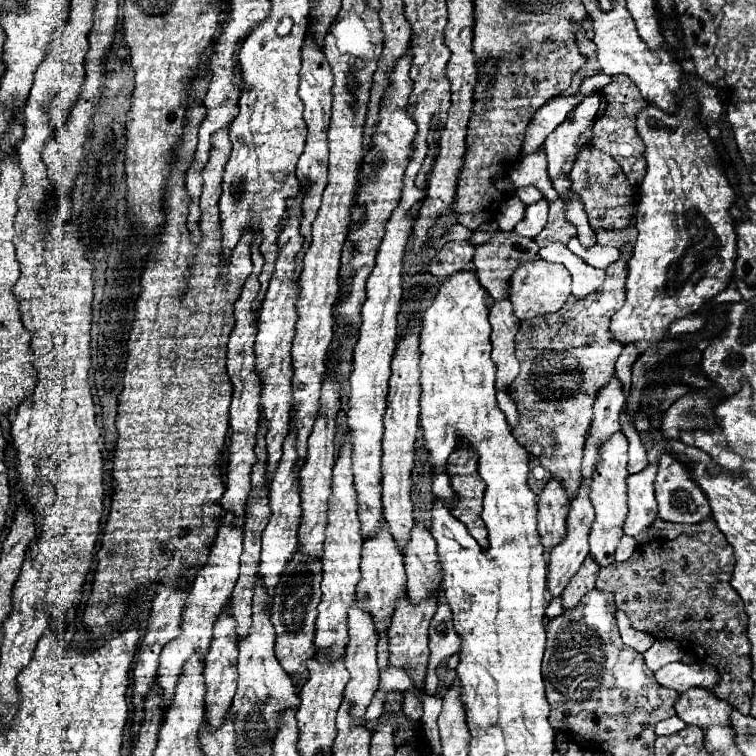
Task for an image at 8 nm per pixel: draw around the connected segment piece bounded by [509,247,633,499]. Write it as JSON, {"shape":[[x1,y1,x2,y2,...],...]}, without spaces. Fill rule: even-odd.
{"shape":[[625,247,621,249,623,259,613,263,607,269,607,279,605,285,601,285,601,289,597,289,597,293,591,293,585,299,577,299,577,297,569,297,569,301,563,305,563,309,559,309,557,313,545,315,545,317,535,317,529,321,521,323,521,329,541,329,539,335,535,337,535,341,527,339,527,335,523,331,517,333,515,339,515,353,517,359,521,363,521,373,517,375,517,379,509,385,509,393,517,403,517,411,519,411,519,423,511,429,513,437,533,455,539,459,539,463,551,471,553,475,561,477,561,483,565,485,565,489,569,489,569,499,573,497,573,493,577,491,577,485,581,481,579,477,579,469,581,469,581,453,583,453,583,443,585,443,585,429,589,427,591,421,591,409,593,409,593,397,597,393,597,389,601,385,605,385,605,381,613,375,615,371,615,361,623,349,621,341,615,341,611,337,611,317,615,311,621,309,623,301,625,301,625,277,627,277,627,261,633,253,633,247],[581,383,591,383,591,391,581,391]]}

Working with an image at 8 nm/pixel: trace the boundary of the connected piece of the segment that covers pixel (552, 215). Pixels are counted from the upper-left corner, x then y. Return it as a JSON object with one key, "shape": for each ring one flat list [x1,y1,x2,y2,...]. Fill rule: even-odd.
{"shape":[[561,199,553,201,551,207,549,207,549,221,547,221,545,229,535,237,537,245,547,245,547,243,553,243,553,241,567,243,573,235,575,235,575,227,565,221,563,201]]}

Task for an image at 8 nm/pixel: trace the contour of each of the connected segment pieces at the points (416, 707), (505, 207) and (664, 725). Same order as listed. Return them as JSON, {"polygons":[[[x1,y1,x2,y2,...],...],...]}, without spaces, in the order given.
{"polygons":[[[405,693,403,713,415,721,421,719,421,701,417,701,417,697,413,697,413,693]],[[511,195,509,201,505,201,497,213,497,225,499,225,499,231,503,233,511,233,515,223,519,221,519,215,525,213,525,205,515,197]],[[677,715,669,717,669,719,663,719,655,725,655,735,671,735,671,733,677,733,685,727,685,721,679,719]]]}

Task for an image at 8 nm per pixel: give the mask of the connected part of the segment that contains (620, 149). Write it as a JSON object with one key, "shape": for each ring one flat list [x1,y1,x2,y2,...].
{"shape":[[613,75,611,83,605,89,601,89,599,97,601,97,601,105,599,105,597,117,593,121,593,135,589,139,589,145,599,149,601,153,611,155,621,165,629,185,633,189,637,189,645,177,647,161,643,155,645,143,641,141,641,137,635,129,635,119,637,119,637,113,647,107,647,101,641,97,641,93,633,85,633,81,629,81,629,77,625,77,625,75]]}

